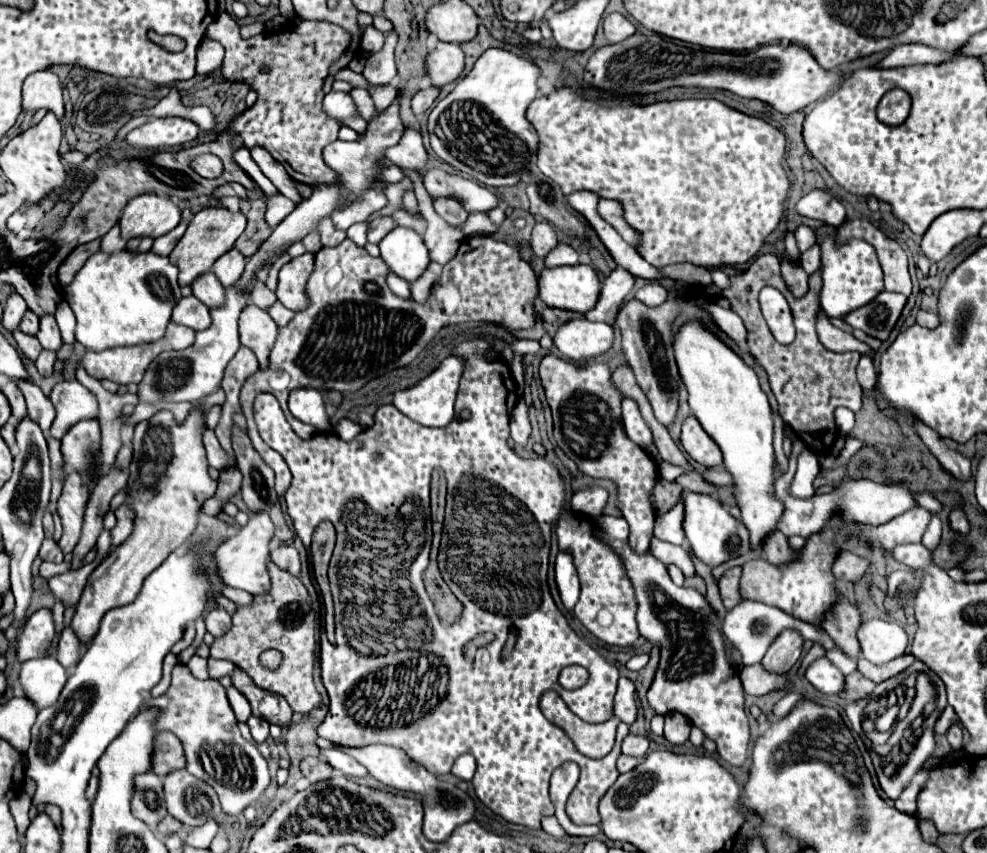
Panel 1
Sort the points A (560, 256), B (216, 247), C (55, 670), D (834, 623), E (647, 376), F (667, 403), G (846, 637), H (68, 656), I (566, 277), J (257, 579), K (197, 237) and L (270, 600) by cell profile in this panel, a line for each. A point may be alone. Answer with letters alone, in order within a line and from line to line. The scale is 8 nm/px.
A
B K
C
D G
E F
H
I
J
L

